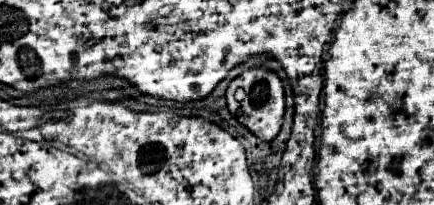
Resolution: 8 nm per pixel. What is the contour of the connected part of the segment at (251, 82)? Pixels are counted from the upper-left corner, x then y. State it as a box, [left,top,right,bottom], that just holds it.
[227,68,285,142]

